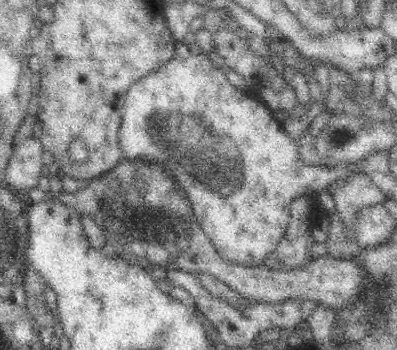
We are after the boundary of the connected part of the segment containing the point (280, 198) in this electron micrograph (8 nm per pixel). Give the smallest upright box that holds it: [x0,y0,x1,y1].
[120,42,359,267]

